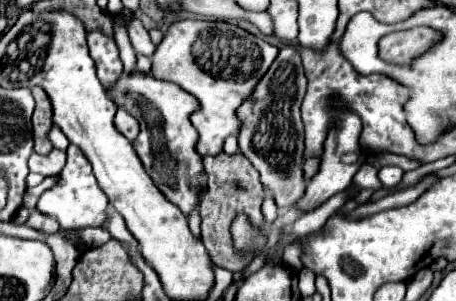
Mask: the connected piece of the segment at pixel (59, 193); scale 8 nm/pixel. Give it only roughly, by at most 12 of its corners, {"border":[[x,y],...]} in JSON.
{"border":[[68,146],[61,182],[37,210],[63,230],[105,226],[109,202]]}

